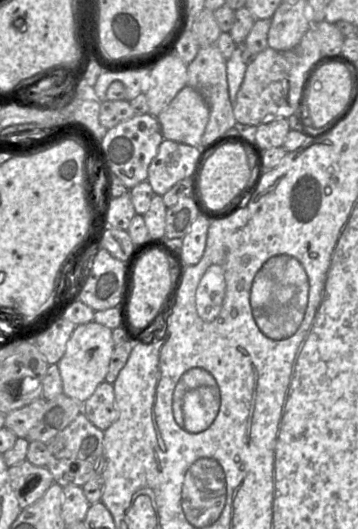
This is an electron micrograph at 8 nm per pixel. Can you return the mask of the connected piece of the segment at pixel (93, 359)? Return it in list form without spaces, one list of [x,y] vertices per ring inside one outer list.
[[[95,321],[76,325],[66,343],[65,353],[57,363],[62,379],[63,393],[83,404],[97,386],[105,381],[114,348],[112,329]]]

